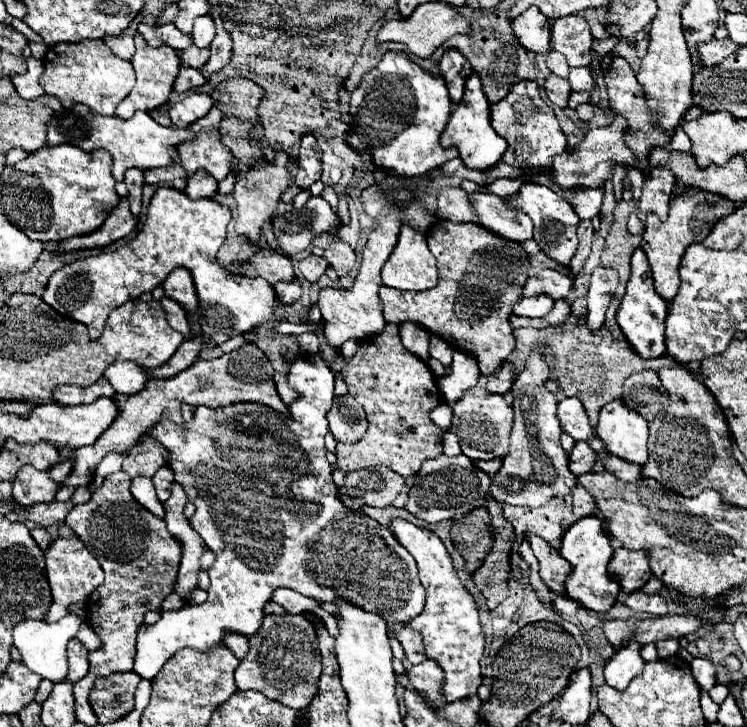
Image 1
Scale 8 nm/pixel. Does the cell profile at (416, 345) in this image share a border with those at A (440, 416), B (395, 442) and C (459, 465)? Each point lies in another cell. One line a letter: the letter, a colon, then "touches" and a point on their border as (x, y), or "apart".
A: apart
B: touches (408, 349)
C: apart

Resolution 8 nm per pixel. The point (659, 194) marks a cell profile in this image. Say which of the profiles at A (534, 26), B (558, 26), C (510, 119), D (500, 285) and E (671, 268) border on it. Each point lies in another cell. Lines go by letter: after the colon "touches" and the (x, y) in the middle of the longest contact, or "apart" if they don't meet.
A: apart
B: apart
C: apart
D: apart
E: touches (668, 210)

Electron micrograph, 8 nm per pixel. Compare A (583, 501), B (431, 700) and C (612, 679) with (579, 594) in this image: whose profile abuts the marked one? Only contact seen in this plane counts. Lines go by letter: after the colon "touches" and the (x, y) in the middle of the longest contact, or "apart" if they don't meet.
A: touches (586, 516)
B: apart
C: apart

